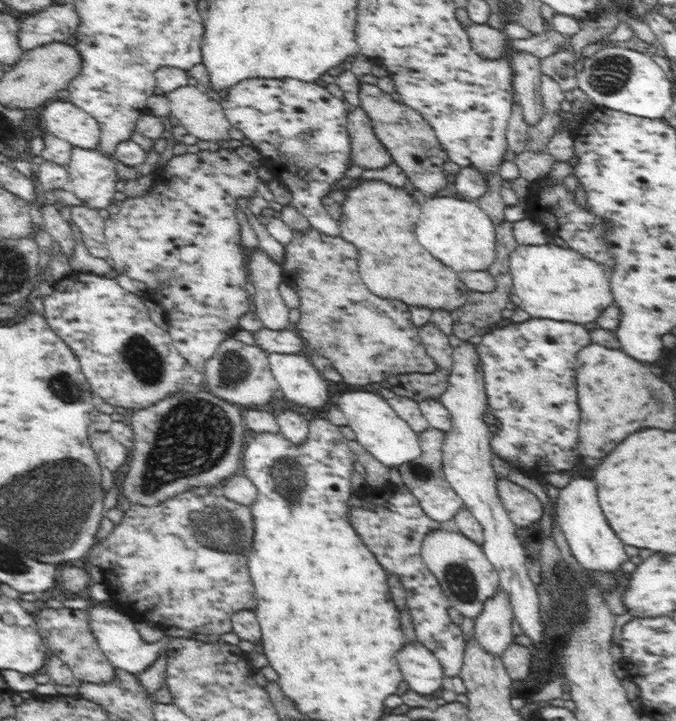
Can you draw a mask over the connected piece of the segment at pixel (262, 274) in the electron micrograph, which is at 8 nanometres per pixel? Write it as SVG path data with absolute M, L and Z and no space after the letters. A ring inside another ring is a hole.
M260 247L248 249L248 259L245 262L249 281L255 288L255 294L252 297L252 303L256 305L256 314L264 323L264 328L273 331L292 329L292 323L288 319L290 309L284 303L278 291L278 285L283 282L283 268L277 262L273 261Z

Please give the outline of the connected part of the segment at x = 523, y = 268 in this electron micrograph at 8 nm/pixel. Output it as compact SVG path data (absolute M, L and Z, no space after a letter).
M553 244L518 245L508 258L513 287L522 305L519 308L531 318L543 318L588 324L600 312L614 305L610 273L604 266L570 249Z

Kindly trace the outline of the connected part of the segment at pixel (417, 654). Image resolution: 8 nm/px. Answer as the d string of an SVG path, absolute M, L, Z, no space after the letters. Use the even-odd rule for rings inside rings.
M420 641L407 642L401 650L398 652L398 664L410 689L427 695L447 686L440 661Z

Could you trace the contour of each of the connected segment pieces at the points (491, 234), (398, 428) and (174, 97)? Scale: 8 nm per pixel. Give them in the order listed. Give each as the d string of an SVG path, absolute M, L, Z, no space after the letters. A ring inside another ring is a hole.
M434 196L428 197L421 203L420 220L416 221L415 232L419 244L430 252L434 259L446 267L452 268L457 274L460 272L488 271L494 264L497 256L495 224L482 210L482 207L472 199L458 199L458 196Z
M344 392L338 398L338 408L342 410L348 426L356 433L357 441L382 464L394 467L418 459L421 455L419 436L416 431L386 402L374 392Z
M186 85L166 93L165 96L169 100L171 114L184 125L188 131L189 138L195 140L213 140L214 142L224 142L230 140L228 130L231 127L229 120L223 111L223 106L216 102L215 99L210 98L208 92L199 85Z

